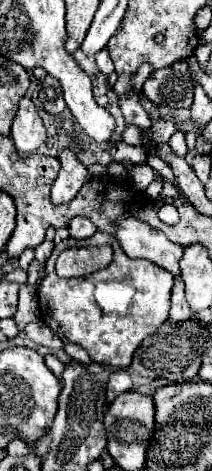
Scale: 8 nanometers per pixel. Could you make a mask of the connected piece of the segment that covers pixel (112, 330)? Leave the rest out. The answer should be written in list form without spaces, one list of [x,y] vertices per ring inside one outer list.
[[[106,235],[106,243],[114,249],[112,263],[82,279],[62,279],[54,273],[54,261],[60,251],[56,247],[46,261],[46,275],[38,287],[40,317],[62,341],[84,347],[94,363],[126,369],[140,343],[168,319],[174,277],[154,263],[130,259],[114,237]]]

